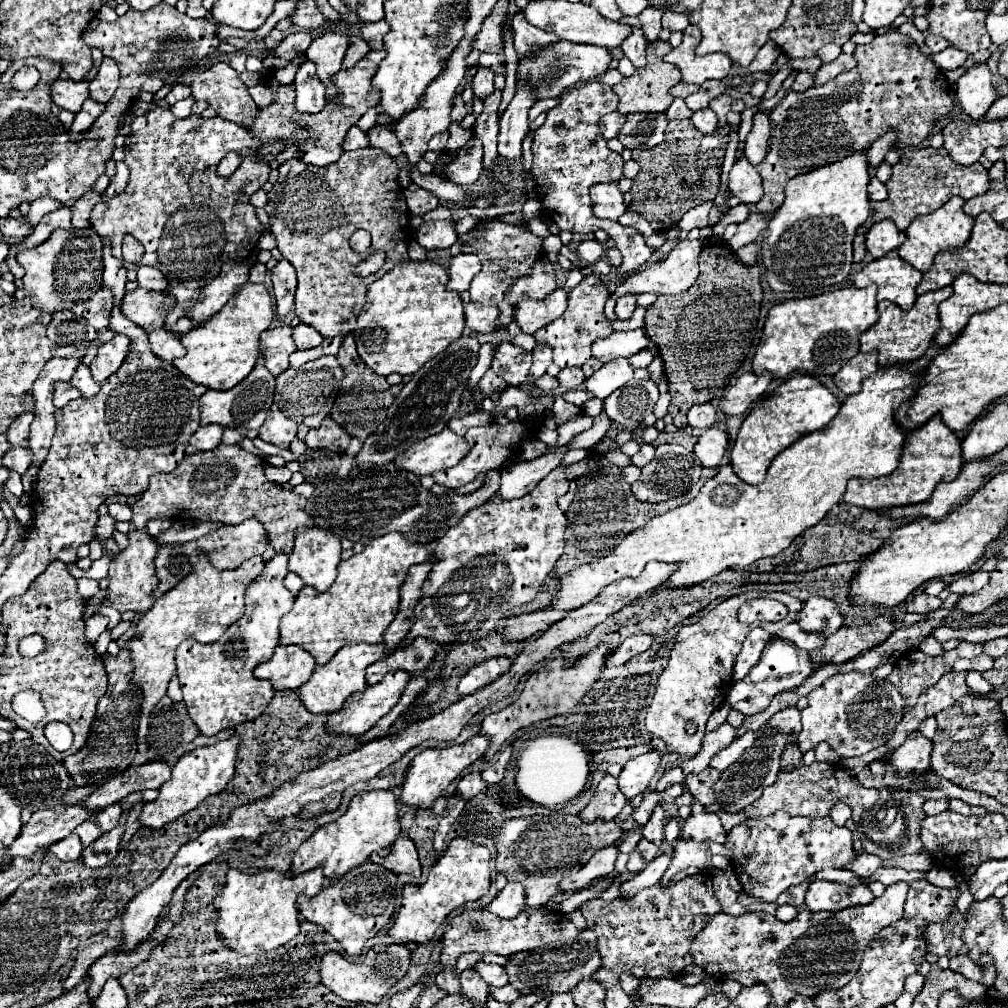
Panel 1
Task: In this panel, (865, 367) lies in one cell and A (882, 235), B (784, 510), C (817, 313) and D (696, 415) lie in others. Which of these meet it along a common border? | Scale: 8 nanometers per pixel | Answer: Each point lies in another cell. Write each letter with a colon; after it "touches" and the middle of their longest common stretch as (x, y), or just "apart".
A: apart
B: touches (861, 384)
C: touches (846, 362)
D: apart

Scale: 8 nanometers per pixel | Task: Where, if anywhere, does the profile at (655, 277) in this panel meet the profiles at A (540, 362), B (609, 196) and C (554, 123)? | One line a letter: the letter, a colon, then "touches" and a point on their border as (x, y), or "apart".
A: apart
B: apart
C: touches (633, 273)

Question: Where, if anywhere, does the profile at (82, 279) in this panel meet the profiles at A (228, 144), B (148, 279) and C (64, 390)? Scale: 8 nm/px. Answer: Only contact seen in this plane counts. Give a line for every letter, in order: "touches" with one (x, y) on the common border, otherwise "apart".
A: touches (96, 232)
B: apart
C: apart

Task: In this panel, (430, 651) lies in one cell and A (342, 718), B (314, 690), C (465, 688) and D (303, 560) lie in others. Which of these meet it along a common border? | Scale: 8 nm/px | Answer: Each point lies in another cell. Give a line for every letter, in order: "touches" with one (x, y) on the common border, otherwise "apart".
A: touches (389, 672)
B: touches (368, 666)
C: apart
D: apart

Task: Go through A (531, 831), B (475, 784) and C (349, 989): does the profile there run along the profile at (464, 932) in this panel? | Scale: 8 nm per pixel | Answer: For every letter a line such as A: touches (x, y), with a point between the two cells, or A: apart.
A: touches (535, 907)
B: apart
C: apart

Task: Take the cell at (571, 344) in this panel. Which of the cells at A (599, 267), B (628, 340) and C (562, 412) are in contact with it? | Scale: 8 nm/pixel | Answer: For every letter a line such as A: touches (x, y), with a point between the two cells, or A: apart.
A: touches (594, 274)
B: touches (596, 341)
C: apart

